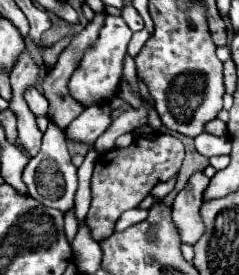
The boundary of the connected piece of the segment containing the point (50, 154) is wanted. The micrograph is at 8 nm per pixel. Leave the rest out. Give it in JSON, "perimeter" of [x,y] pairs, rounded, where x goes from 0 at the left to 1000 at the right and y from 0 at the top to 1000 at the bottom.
{"perimeter":[[[226,440],[201,447],[201,469],[184,484],[176,505],[176,535],[159,549],[151,571],[126,578],[126,593],[109,600],[100,629],[92,629],[92,658],[117,680],[117,702],[159,724],[167,738],[184,738],[192,753],[234,753],[259,775],[276,775],[301,745],[310,745],[310,702],[326,680],[326,636],[318,636],[318,607],[293,585],[293,556],[276,542],[276,498],[268,498],[268,469],[251,469]]]}

